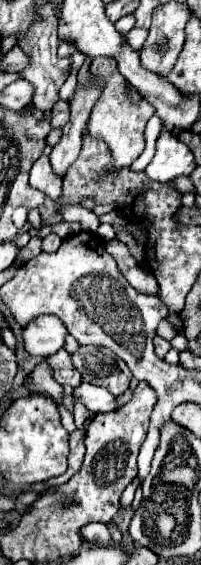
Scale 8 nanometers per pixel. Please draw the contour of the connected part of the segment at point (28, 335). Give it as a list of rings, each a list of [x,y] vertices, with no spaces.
[[[38,316],[24,328],[22,336],[28,354],[48,358],[64,348],[68,330],[58,316]]]

